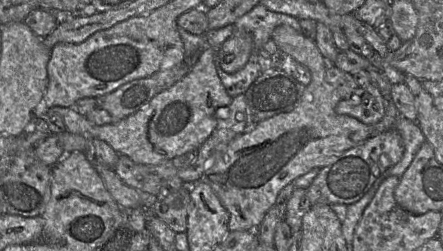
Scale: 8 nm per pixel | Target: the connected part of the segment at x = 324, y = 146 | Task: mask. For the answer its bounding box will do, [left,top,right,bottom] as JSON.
[202,25,400,231]

